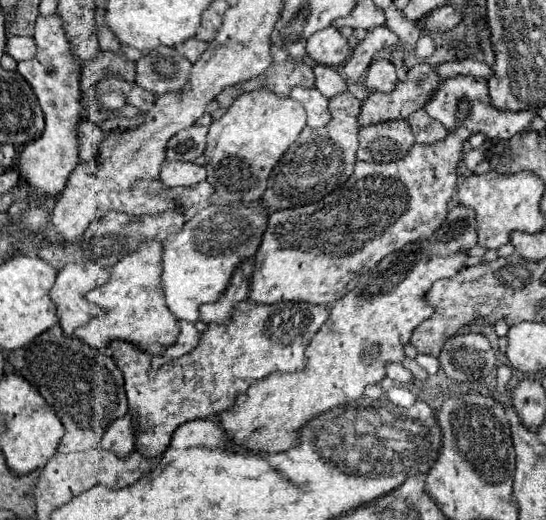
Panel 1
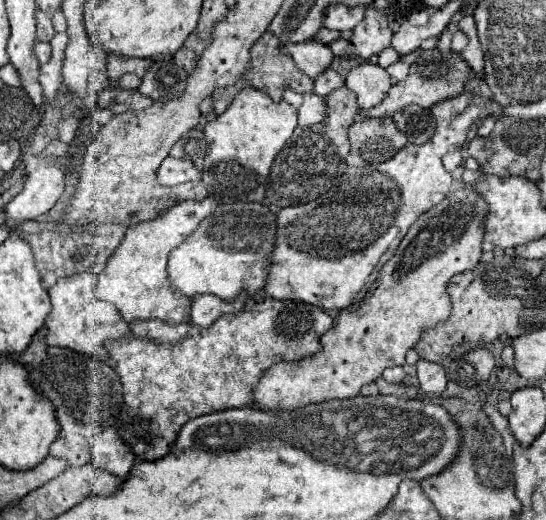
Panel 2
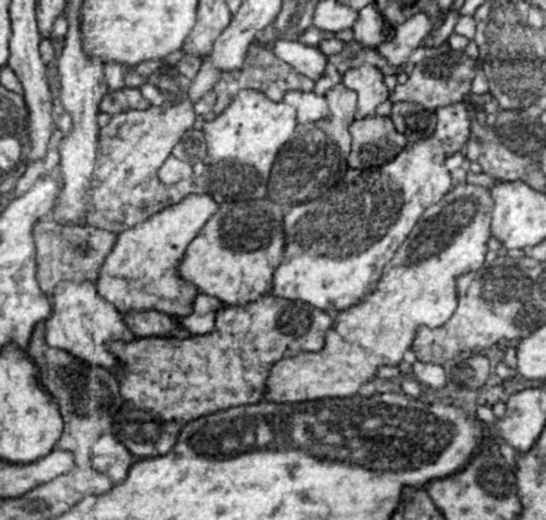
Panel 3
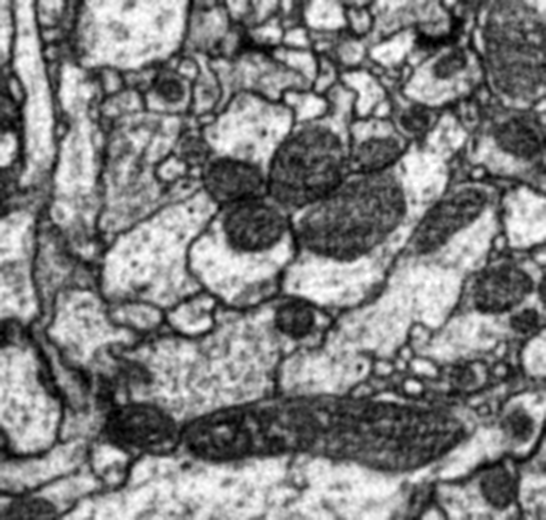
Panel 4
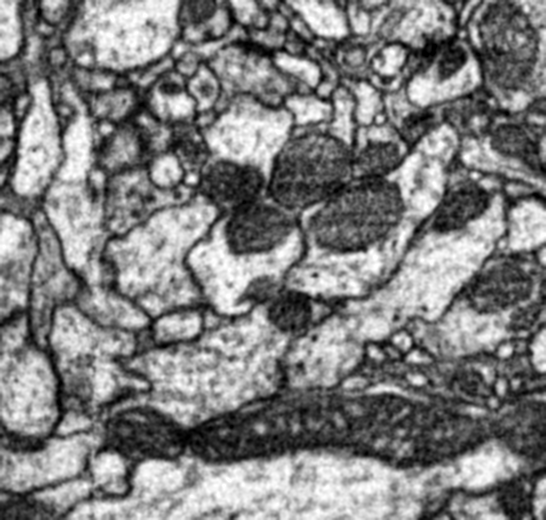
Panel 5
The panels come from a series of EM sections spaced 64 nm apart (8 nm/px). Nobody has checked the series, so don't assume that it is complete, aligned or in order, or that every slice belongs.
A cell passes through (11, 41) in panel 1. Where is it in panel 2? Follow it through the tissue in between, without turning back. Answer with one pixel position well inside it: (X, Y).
(42, 49)

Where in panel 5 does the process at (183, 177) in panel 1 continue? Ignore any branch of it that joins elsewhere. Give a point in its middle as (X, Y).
(166, 172)

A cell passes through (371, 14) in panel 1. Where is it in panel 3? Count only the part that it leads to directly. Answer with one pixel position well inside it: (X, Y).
(331, 16)

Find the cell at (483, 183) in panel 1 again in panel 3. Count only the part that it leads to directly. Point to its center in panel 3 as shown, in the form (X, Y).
(523, 218)

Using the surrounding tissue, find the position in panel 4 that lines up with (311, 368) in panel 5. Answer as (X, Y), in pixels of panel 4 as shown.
(316, 375)

